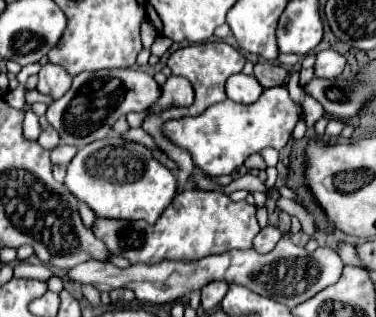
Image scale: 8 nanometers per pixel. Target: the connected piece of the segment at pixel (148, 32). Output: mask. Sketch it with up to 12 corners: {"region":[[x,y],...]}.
{"region":[[148,19],[140,27],[144,49],[151,49],[157,31]]}

